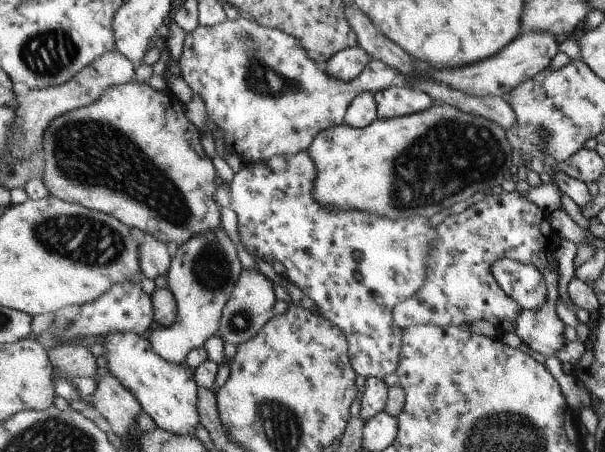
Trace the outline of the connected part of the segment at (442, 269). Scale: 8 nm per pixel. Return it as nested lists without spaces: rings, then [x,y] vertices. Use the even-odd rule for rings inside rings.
[[[497,190],[470,205],[459,214],[449,215],[437,225],[437,239],[431,251],[430,275],[411,298],[398,304],[394,321],[402,331],[410,326],[432,324],[446,328],[474,321],[490,321],[500,335],[516,333],[523,348],[540,358],[554,355],[564,347],[564,323],[556,311],[558,299],[558,263],[552,251],[558,247],[558,233],[544,217],[542,209],[518,192]],[[502,258],[532,265],[545,279],[547,298],[536,310],[525,310],[500,285],[496,285],[492,265]]]

